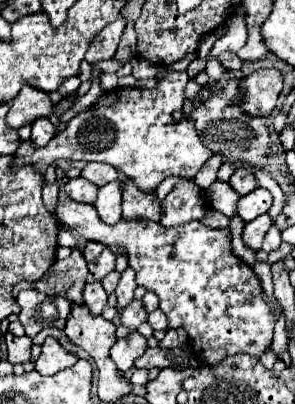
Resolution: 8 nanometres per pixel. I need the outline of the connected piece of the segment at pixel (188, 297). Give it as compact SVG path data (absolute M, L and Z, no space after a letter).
M73 200L59 202L55 216L65 224L77 230L85 240L101 242L105 246L125 246L129 266L137 272L137 284L155 292L159 296L159 308L167 314L169 328L183 328L189 334L189 344L193 348L193 356L205 362L207 366L221 364L221 360L235 354L261 356L271 348L273 342L273 326L275 316L271 306L263 300L261 282L253 274L253 270L243 264L231 250L231 230L213 230L203 226L199 220L185 222L177 228L165 228L155 220L125 220L121 218L117 224L109 226L99 216L93 204L79 204Z

